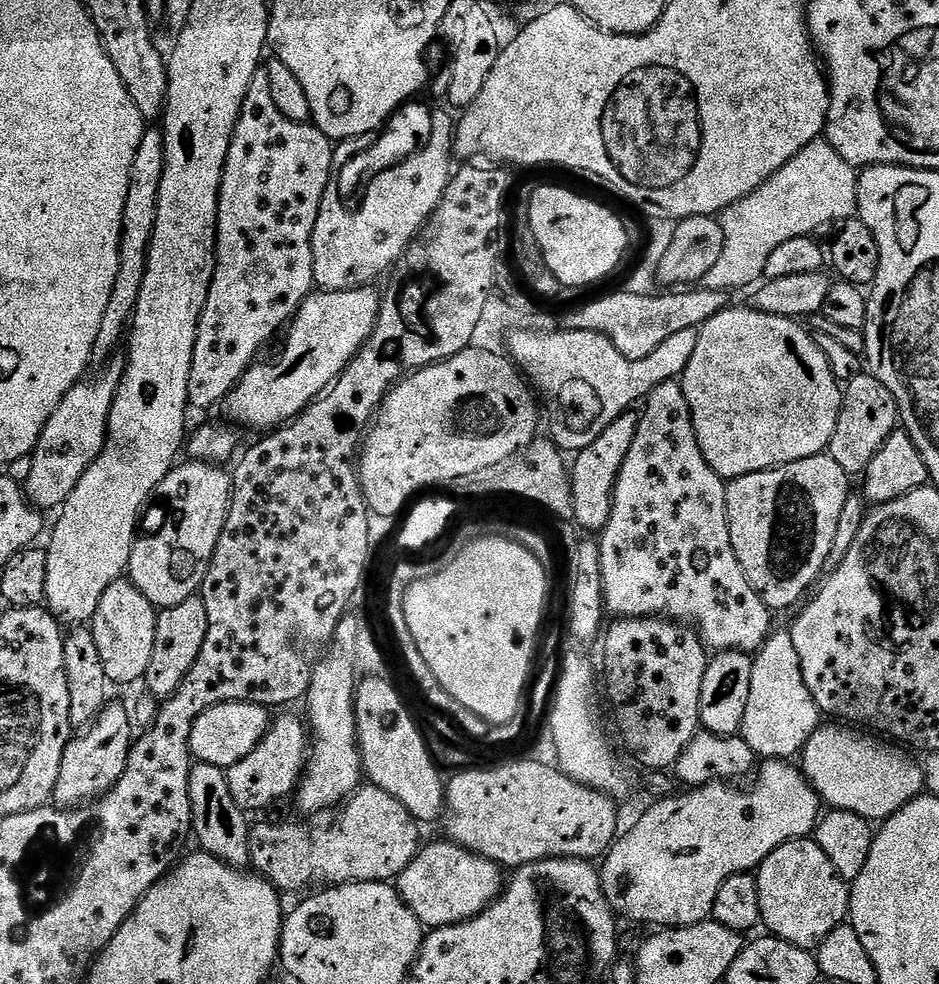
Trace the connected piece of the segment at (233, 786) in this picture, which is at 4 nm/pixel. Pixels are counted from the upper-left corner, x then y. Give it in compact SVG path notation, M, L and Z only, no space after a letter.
M296 716L275 717L257 748L227 769L230 794L234 794L234 802L240 808L268 808L275 800L291 797L297 791L310 753L310 732L305 721L301 717L300 720Z

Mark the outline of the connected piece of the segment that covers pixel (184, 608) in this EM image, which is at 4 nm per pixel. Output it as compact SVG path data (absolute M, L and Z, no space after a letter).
M199 595L186 598L186 602L178 602L178 606L159 609L154 630L154 650L150 650L150 666L146 666L143 687L157 698L173 696L182 686L186 674L198 662L198 654L202 654L202 642L206 642L208 615L206 606Z

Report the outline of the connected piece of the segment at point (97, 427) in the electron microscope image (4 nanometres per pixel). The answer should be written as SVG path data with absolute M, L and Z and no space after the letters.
M112 358L103 365L104 373L93 380L81 379L79 384L65 394L62 402L50 414L40 435L40 441L30 457L26 495L31 507L59 509L68 501L68 496L78 486L78 478L102 454L108 440L108 419L120 379L124 373L124 360Z

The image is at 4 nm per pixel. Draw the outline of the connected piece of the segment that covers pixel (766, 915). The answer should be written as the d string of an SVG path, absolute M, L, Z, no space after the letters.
M815 839L791 840L774 850L755 869L758 906L763 927L799 948L819 949L820 943L850 916L850 888L822 854Z

